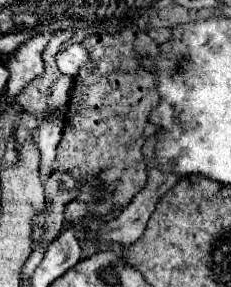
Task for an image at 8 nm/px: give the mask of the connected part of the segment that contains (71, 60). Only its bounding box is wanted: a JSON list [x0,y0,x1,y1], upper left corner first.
[57,45,91,77]

